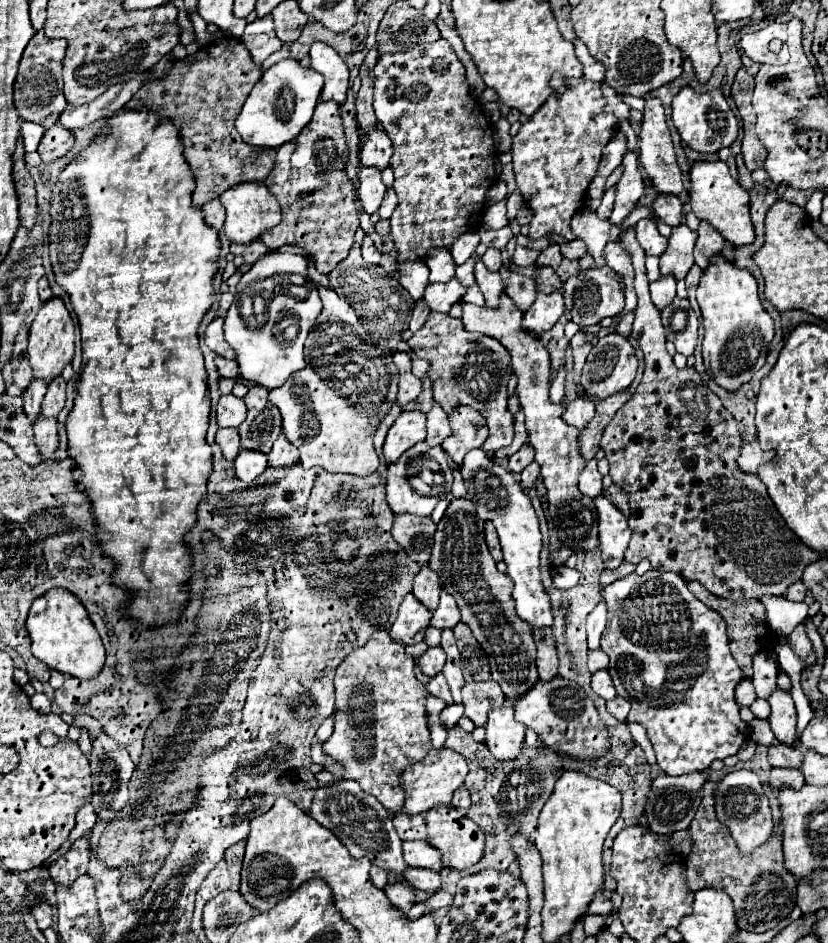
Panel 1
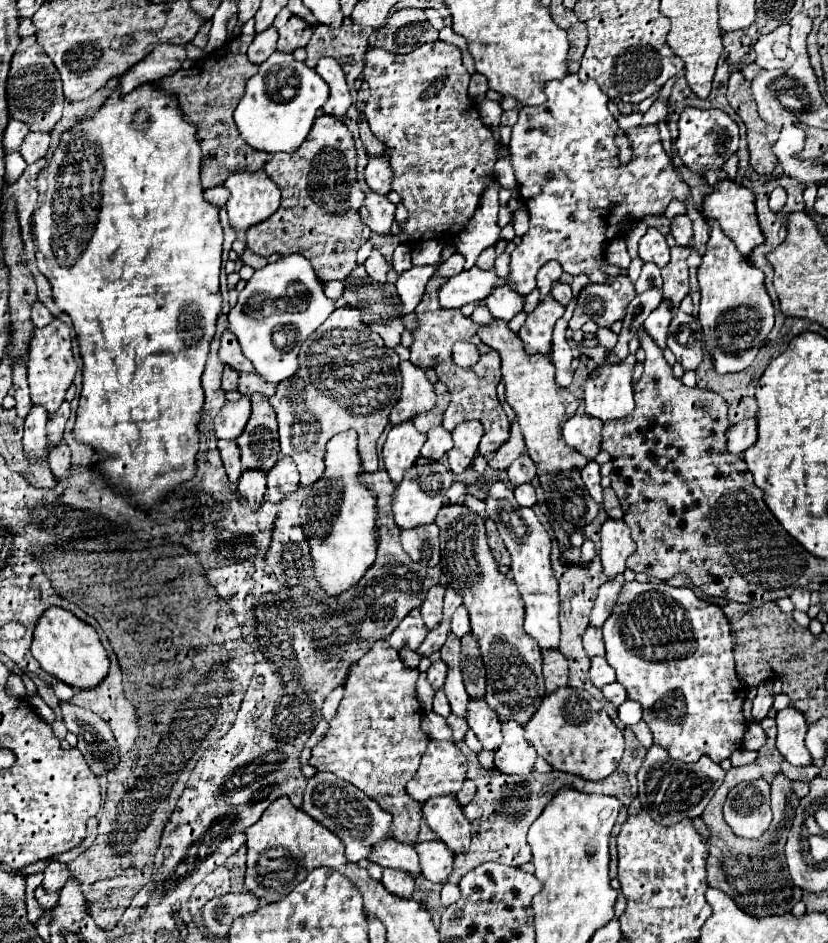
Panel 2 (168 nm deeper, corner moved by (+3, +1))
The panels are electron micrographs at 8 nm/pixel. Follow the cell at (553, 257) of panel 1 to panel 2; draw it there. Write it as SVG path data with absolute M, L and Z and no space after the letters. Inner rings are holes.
M555 261L545 263L545 265L539 269L539 273L537 273L537 287L539 287L539 291L541 291L541 299L547 297L547 293L551 291L551 283L559 281L561 273L563 273L563 269L561 269L559 263L555 263Z

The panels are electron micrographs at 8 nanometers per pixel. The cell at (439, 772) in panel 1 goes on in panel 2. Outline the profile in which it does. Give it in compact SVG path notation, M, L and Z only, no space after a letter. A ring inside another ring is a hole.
M431 741L423 753L417 775L407 783L407 793L419 803L433 795L453 795L467 775L467 759L453 741Z

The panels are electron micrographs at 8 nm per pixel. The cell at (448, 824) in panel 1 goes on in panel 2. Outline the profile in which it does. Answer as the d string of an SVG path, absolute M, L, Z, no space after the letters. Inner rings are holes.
M437 795L429 799L423 805L423 819L451 853L459 855L471 845L471 827L455 795Z

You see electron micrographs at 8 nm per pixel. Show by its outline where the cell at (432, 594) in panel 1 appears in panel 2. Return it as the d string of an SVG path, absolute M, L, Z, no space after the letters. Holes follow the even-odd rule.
M441 583L429 587L423 607L421 607L421 617L429 629L433 629L441 621L441 609L443 609L443 595L445 587Z

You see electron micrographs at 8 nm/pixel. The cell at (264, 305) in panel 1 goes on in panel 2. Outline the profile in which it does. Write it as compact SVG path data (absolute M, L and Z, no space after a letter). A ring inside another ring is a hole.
M291 253L281 257L275 263L267 263L265 267L257 269L253 277L247 281L245 289L239 293L237 305L229 311L229 331L237 337L243 355L253 363L257 375L261 375L269 383L281 383L283 379L295 375L297 371L297 353L303 341L333 313L335 305L323 293L323 283L317 279L309 259L303 255Z

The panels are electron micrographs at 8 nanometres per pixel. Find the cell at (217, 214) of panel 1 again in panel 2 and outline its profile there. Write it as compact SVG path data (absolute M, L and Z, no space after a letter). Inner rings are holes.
M217 185L217 187L211 187L211 189L205 191L205 199L211 201L215 207L225 207L227 197L229 197L229 193L223 185Z

